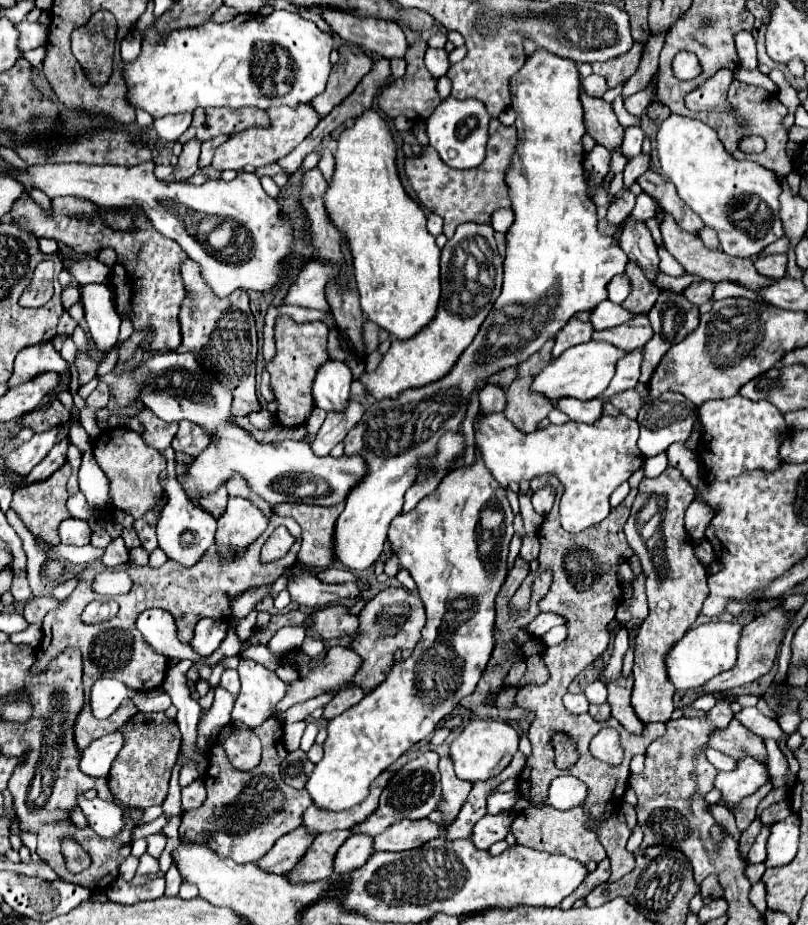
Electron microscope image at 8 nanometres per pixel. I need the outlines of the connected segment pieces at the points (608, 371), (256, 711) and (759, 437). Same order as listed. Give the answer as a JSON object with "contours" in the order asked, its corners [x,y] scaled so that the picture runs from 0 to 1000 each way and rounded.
{"contours":[[[[736,368],[702,376],[692,387],[687,387],[679,396],[675,396],[662,406],[657,415],[657,424],[675,426],[675,430],[682,432],[684,437],[689,437],[694,430],[714,430],[714,432],[741,430],[761,404],[764,389],[771,387],[774,383],[776,381],[761,376],[754,370],[736,370]]],[[[308,711],[296,714],[293,729],[298,735],[298,746],[286,776],[303,781],[308,787],[318,787],[338,774],[340,761],[353,752],[355,739],[338,724]]],[[[907,428],[897,432],[877,432],[865,441],[865,456],[870,471],[865,476],[865,493],[873,502],[877,519],[900,519],[934,506],[957,510],[964,497],[964,480],[974,474],[976,465],[969,448],[952,435],[932,435],[920,428]]]]}

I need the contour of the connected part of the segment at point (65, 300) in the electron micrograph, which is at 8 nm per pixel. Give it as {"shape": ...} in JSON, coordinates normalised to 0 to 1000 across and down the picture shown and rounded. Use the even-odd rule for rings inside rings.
{"shape":[[[84,309],[75,318],[78,332],[87,333],[90,329],[99,326],[98,311],[94,309]]]}

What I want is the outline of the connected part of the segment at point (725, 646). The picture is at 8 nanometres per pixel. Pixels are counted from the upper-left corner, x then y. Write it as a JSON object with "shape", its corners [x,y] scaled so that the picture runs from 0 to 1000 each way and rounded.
{"shape":[[[900,670],[875,672],[850,681],[850,685],[840,694],[835,694],[835,698],[830,698],[830,705],[825,705],[825,733],[833,737],[838,746],[870,742],[875,735],[902,724],[902,720],[910,718],[915,688],[917,675]]]}

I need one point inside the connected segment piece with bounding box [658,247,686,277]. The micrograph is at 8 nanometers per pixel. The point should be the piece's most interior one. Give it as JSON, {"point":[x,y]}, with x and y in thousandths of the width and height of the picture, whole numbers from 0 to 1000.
{"point":[827,285]}

